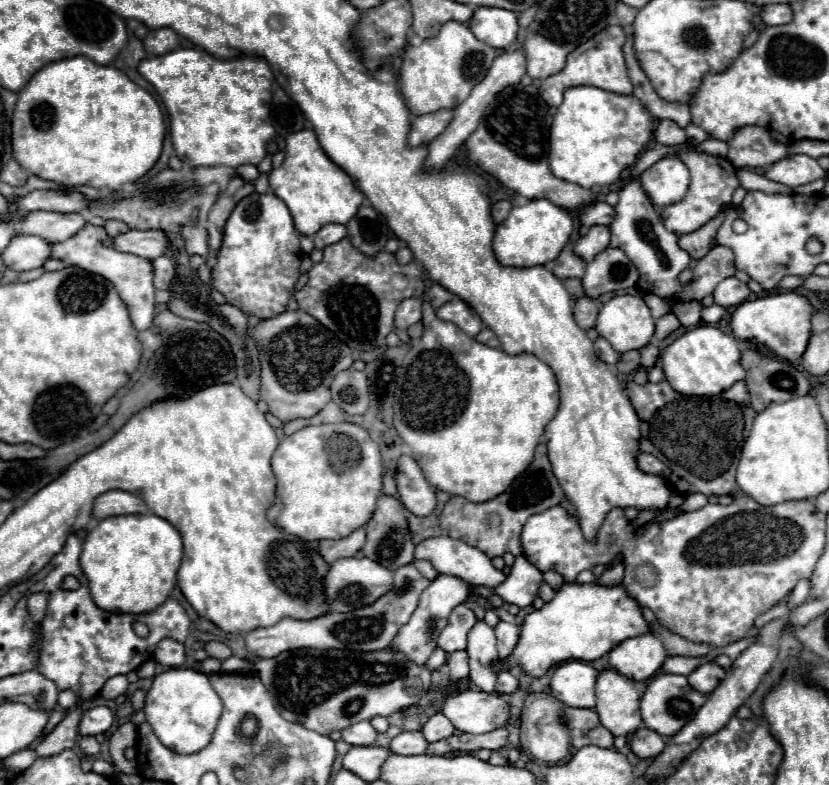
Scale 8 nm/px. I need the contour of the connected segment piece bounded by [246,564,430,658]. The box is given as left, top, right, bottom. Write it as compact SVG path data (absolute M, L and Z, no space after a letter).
M412 564L398 568L394 572L392 588L380 596L374 604L352 610L348 614L322 614L312 620L294 620L284 618L274 626L256 628L246 634L246 646L252 654L260 658L274 658L286 650L296 648L318 648L318 650L356 650L356 652L370 652L370 650L384 650L388 648L390 640L396 636L398 628L404 626L412 612L420 602L420 594L428 588L430 580L426 580Z

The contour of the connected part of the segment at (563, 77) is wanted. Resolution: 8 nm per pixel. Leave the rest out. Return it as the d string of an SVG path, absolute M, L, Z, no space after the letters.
M620 26L604 28L594 38L580 44L572 54L568 54L564 70L542 80L540 96L550 106L560 106L564 90L572 88L572 86L596 86L596 88L602 88L602 90L608 90L608 92L614 92L614 94L622 94L622 96L632 94L632 84L626 76L626 66L624 66L624 56L622 56L624 40L626 40L626 34Z

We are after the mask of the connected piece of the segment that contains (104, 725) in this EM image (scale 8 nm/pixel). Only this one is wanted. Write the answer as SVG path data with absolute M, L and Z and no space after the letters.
M94 706L82 714L80 720L80 734L82 736L98 736L110 730L114 724L114 714L106 706Z

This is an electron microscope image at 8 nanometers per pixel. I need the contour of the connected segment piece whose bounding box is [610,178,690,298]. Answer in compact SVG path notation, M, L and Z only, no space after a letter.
M634 178L632 182L628 182L618 192L618 196L620 196L620 200L614 206L614 210L616 210L614 222L610 224L610 234L612 234L610 246L624 250L626 256L636 264L636 268L640 268L642 282L650 282L650 284L638 284L642 292L650 292L660 298L678 294L682 290L682 284L678 282L678 274L684 268L688 268L688 262L690 262L688 252L684 252L676 244L678 236L664 228L660 214L656 212L654 204L650 202L648 194L642 188L640 178Z

